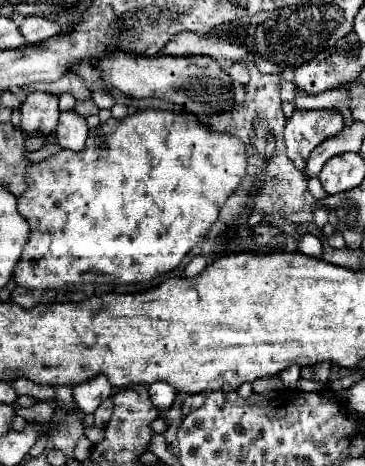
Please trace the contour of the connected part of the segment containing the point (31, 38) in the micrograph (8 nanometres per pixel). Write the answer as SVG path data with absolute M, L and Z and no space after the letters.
M35 16L35 18L23 18L23 20L19 22L19 28L21 28L23 38L25 38L27 44L31 44L31 46L45 42L47 38L55 36L55 34L61 30L53 20L49 20L49 18L39 18L39 16Z

